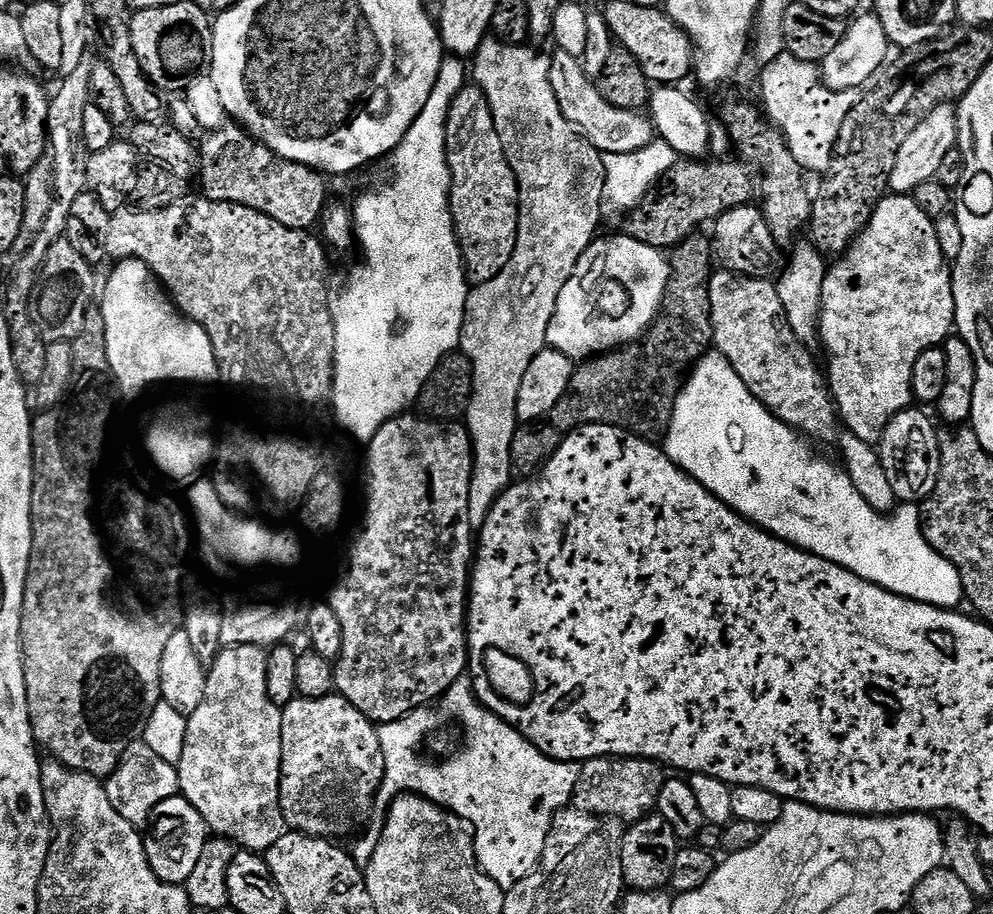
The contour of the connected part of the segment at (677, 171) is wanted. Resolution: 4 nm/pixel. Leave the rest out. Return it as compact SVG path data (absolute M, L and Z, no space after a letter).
M688 158L677 163L667 177L656 185L650 198L645 199L642 210L631 217L633 220L626 228L627 235L646 246L671 250L687 236L697 235L698 230L703 229L700 227L707 220L708 223L715 222L731 208L753 203L754 172L749 165L732 158L725 159L723 162L712 162L716 164L708 166L700 163L704 162L696 158Z

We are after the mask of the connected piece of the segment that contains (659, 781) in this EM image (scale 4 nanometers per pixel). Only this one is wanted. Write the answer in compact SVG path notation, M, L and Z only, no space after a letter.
M599 756L585 760L571 803L578 811L591 816L615 818L620 822L641 820L656 807L666 779L663 771L665 769L657 761L642 760L639 756Z

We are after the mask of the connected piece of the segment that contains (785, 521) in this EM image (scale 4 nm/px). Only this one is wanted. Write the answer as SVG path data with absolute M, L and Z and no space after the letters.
M712 350L705 354L685 380L662 447L687 476L694 477L739 516L779 540L818 558L826 558L888 592L933 604L936 608L956 610L961 607L964 587L960 571L946 557L935 553L925 540L921 509L915 503L904 502L888 515L874 510L874 506L854 490L854 482L850 482L843 467L836 465L835 468L830 461L815 456L813 445L807 439L798 438L796 429L783 424L774 413L766 410L766 406L750 394L746 382L738 378L734 366L730 366L728 359L719 352Z

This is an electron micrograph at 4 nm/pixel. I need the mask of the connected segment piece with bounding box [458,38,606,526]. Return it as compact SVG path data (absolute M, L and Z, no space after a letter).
M485 38L470 64L471 75L472 72L476 75L475 87L480 88L482 94L486 94L486 102L490 102L490 114L494 118L498 138L502 138L504 153L510 162L510 170L514 170L520 191L520 217L514 254L510 254L510 262L506 262L506 270L502 270L502 274L490 278L490 282L475 285L469 291L458 345L459 351L472 364L472 401L468 407L466 427L472 437L474 461L470 484L470 522L474 526L487 521L497 498L513 483L512 443L518 427L518 390L522 386L522 378L526 378L526 370L530 370L530 364L548 343L550 322L556 316L558 294L562 294L562 286L570 282L582 254L586 254L592 241L597 239L600 212L604 208L604 157L562 114L554 86L550 84L551 59L528 47Z

